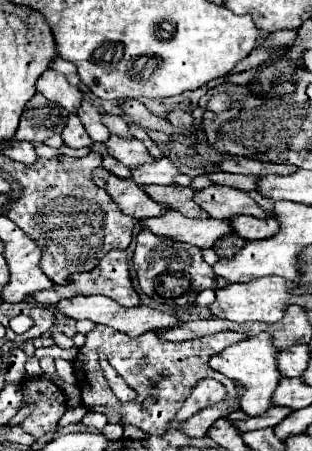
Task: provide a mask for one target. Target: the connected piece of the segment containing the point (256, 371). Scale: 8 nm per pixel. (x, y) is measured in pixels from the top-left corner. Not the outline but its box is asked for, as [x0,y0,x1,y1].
[209,332,281,416]

